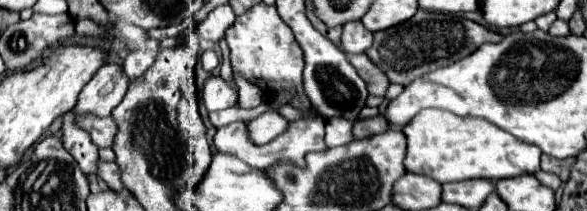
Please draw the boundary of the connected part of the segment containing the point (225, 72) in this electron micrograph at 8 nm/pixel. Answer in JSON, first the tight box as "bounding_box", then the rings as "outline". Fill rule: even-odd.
{"bounding_box":[219,37,238,90],"outline":[[[223,37],[220,40],[219,46],[221,47],[221,51],[222,51],[219,74],[223,79],[227,80],[227,82],[229,82],[229,84],[231,84],[231,86],[233,86],[233,88],[238,90],[238,87],[233,78],[233,72],[232,72],[230,58],[229,58],[229,48],[227,46],[225,37]]]}

